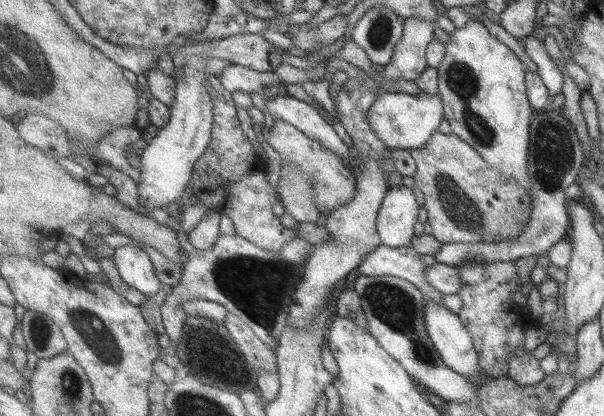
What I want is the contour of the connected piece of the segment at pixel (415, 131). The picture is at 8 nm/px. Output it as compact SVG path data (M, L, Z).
M383 91L379 93L368 116L373 132L388 146L389 151L423 148L435 132L438 132L437 128L443 122L443 118L446 118L446 114L442 96L423 92L412 95Z

